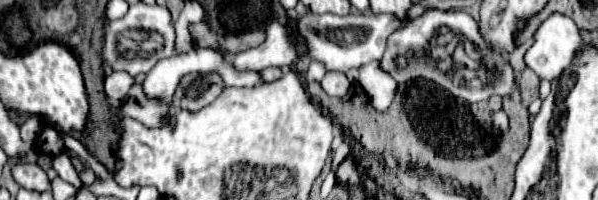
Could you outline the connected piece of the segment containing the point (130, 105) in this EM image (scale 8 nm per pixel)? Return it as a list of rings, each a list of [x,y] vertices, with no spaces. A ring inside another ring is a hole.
[[[133,85],[129,89],[129,93],[121,99],[121,111],[139,123],[145,123],[145,127],[161,127],[161,123],[165,123],[171,113],[167,103],[149,99],[143,91],[143,85]]]

